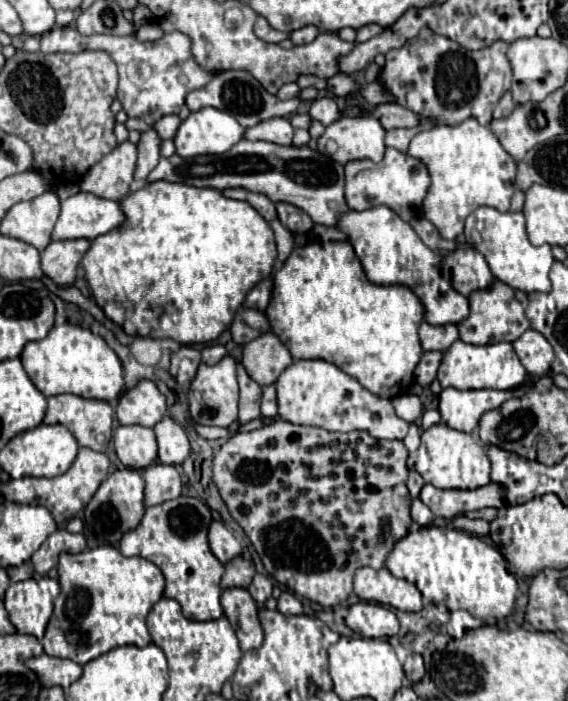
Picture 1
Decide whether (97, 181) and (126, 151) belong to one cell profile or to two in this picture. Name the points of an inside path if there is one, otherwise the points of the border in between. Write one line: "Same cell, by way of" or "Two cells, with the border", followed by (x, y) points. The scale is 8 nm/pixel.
Same cell, by way of (113, 160)

